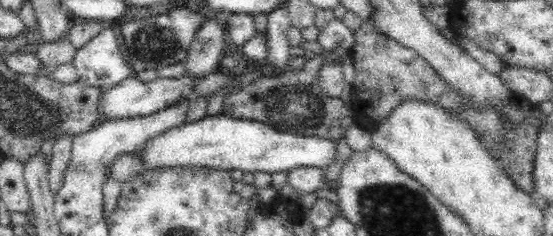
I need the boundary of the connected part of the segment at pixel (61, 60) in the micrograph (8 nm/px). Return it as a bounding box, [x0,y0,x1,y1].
[35,37,75,78]

